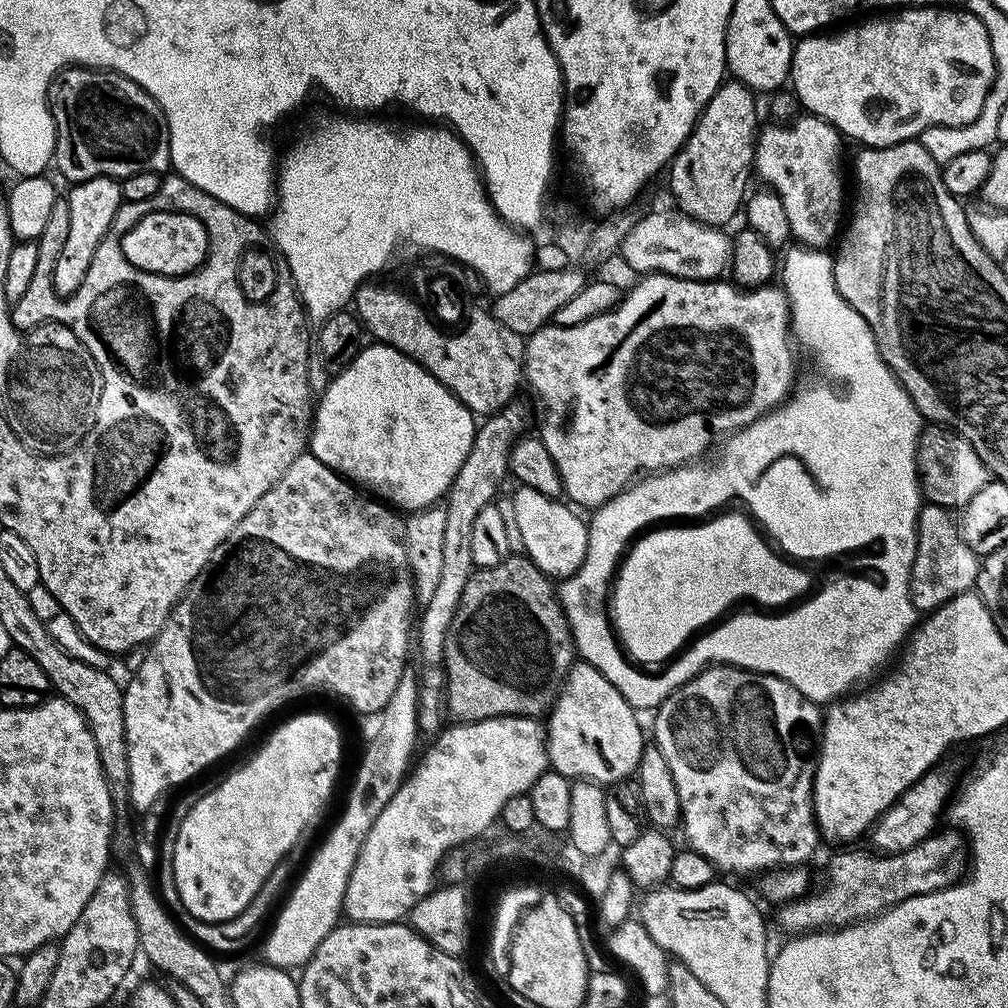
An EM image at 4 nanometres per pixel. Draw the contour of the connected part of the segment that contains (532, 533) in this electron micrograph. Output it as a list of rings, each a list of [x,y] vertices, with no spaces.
[[[520,486],[517,489],[510,497],[514,504],[515,521],[518,522],[523,537],[523,555],[532,560],[534,566],[538,566],[538,570],[542,570],[550,578],[573,576],[584,565],[586,558],[588,526],[585,517],[580,517],[581,513],[563,499],[538,494],[538,490],[533,488]]]

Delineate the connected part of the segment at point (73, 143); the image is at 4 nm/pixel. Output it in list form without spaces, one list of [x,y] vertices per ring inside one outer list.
[[[69,66],[64,71],[56,73],[56,78],[52,81],[50,107],[58,145],[54,168],[57,168],[68,182],[79,182],[99,176],[123,178],[143,172],[164,174],[172,168],[168,124],[164,121],[163,112],[150,93],[125,76],[87,66]]]

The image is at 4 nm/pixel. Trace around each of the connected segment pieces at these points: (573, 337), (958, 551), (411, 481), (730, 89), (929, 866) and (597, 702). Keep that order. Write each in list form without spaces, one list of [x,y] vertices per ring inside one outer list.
[[[661,272],[644,274],[637,280],[640,281],[629,292],[627,289],[620,303],[606,314],[598,314],[598,318],[590,318],[590,322],[565,328],[560,328],[553,322],[527,337],[524,345],[524,380],[527,387],[528,384],[532,387],[533,394],[540,399],[540,404],[544,407],[544,421],[538,429],[540,441],[544,443],[546,450],[550,450],[554,466],[558,466],[558,474],[564,487],[563,495],[581,509],[601,508],[606,501],[613,500],[641,474],[655,474],[669,468],[678,468],[681,464],[699,461],[700,455],[715,442],[716,436],[724,438],[731,433],[739,432],[747,424],[753,424],[758,417],[783,404],[794,388],[792,379],[796,376],[796,360],[788,349],[788,340],[790,344],[788,298],[779,287],[761,286],[747,289],[732,282],[724,284],[725,282],[720,280],[687,280],[667,276]]]
[[[925,503],[916,522],[916,557],[912,566],[912,604],[917,613],[933,612],[950,598],[969,591],[979,569],[980,560],[961,536],[957,517],[949,509]]]
[[[372,342],[361,347],[360,353],[354,357],[352,363],[341,368],[328,381],[328,389],[319,393],[318,403],[314,408],[314,427],[310,433],[310,452],[326,466],[339,472],[345,480],[359,486],[361,489],[372,488],[371,495],[387,502],[393,509],[405,508],[405,513],[419,512],[422,508],[433,507],[437,502],[443,501],[448,495],[448,488],[454,482],[462,462],[466,462],[466,454],[470,454],[470,446],[474,442],[474,434],[478,427],[477,417],[462,403],[434,374],[430,374],[418,362],[414,362],[406,354],[394,350],[388,344]]]
[[[735,78],[721,84],[710,102],[706,102],[692,132],[667,169],[666,177],[676,199],[675,207],[711,228],[728,226],[745,203],[749,191],[748,172],[750,176],[756,150],[755,99],[752,89]]]
[[[937,831],[935,834],[928,836],[922,842],[918,842],[918,846],[910,846],[910,850],[902,850],[896,854],[877,854],[875,851],[868,852],[848,852],[852,850],[840,850],[836,857],[828,864],[828,877],[824,880],[824,885],[820,889],[809,891],[807,896],[800,896],[796,900],[791,900],[789,904],[779,905],[776,920],[785,928],[786,931],[792,932],[788,934],[807,934],[809,932],[818,932],[821,930],[835,930],[837,928],[847,928],[850,924],[859,924],[861,920],[870,920],[874,916],[879,916],[881,912],[886,912],[893,908],[895,904],[900,904],[904,900],[908,900],[911,896],[925,896],[931,892],[938,892],[941,888],[951,888],[953,884],[959,884],[965,879],[966,869],[970,864],[970,848],[966,843],[965,837],[959,831],[952,832]]]
[[[577,662],[568,671],[568,679],[546,716],[546,743],[551,771],[569,780],[593,780],[601,786],[611,786],[636,775],[646,743],[640,729],[637,709],[622,698],[622,694],[596,667]]]

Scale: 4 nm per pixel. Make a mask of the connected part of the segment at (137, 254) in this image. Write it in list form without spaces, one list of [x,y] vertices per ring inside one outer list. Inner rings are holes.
[[[161,210],[140,216],[137,221],[125,236],[119,237],[120,249],[134,267],[146,272],[182,276],[195,272],[208,257],[206,226],[202,226],[196,216],[187,216],[179,210]]]

